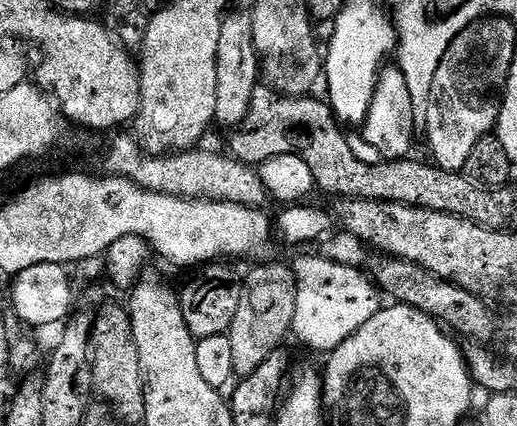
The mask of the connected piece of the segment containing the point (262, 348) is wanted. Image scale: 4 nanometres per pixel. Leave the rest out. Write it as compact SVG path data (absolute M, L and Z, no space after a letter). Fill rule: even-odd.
M259 262L255 269L252 270L248 276L244 275L242 277L241 283L243 285L243 289L241 290L241 303L237 306L237 314L233 318L233 322L231 323L230 332L226 333L229 338L229 342L233 345L233 370L235 371L235 376L239 378L246 378L253 374L253 370L257 370L257 366L261 366L261 362L265 362L265 358L269 358L269 354L273 354L274 352L280 351L282 342L286 336L289 336L291 332L291 323L293 322L293 310L295 309L295 274L294 271L290 267L287 268L283 264L263 264L267 262Z

